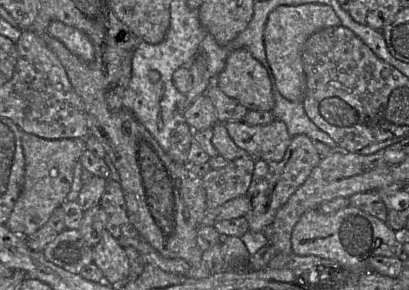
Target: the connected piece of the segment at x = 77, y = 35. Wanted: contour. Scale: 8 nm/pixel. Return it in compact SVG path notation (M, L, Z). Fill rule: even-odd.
M54 21L50 24L48 33L85 62L94 60L93 43L84 32L60 21Z

